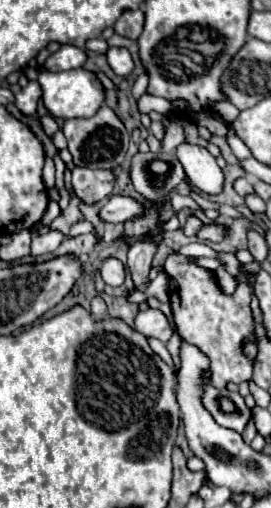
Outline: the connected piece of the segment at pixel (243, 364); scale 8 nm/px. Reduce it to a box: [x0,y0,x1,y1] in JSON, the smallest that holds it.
[164,252,254,390]

